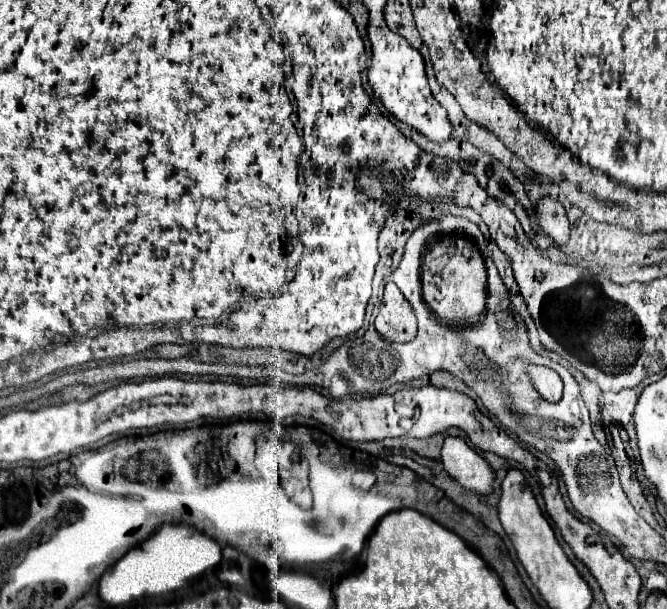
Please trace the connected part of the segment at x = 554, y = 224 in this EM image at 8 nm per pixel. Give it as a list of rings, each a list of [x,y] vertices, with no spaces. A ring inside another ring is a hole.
[[[542,198],[534,206],[534,218],[540,226],[540,230],[554,238],[554,244],[565,244],[570,236],[570,226],[566,218],[566,210],[560,202],[552,198]]]

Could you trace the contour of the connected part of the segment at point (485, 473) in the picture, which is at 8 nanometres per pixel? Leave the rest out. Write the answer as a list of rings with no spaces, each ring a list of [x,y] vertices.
[[[448,436],[442,446],[442,466],[456,482],[460,482],[466,490],[474,490],[482,496],[494,492],[496,472],[494,468],[478,456],[462,438]]]

